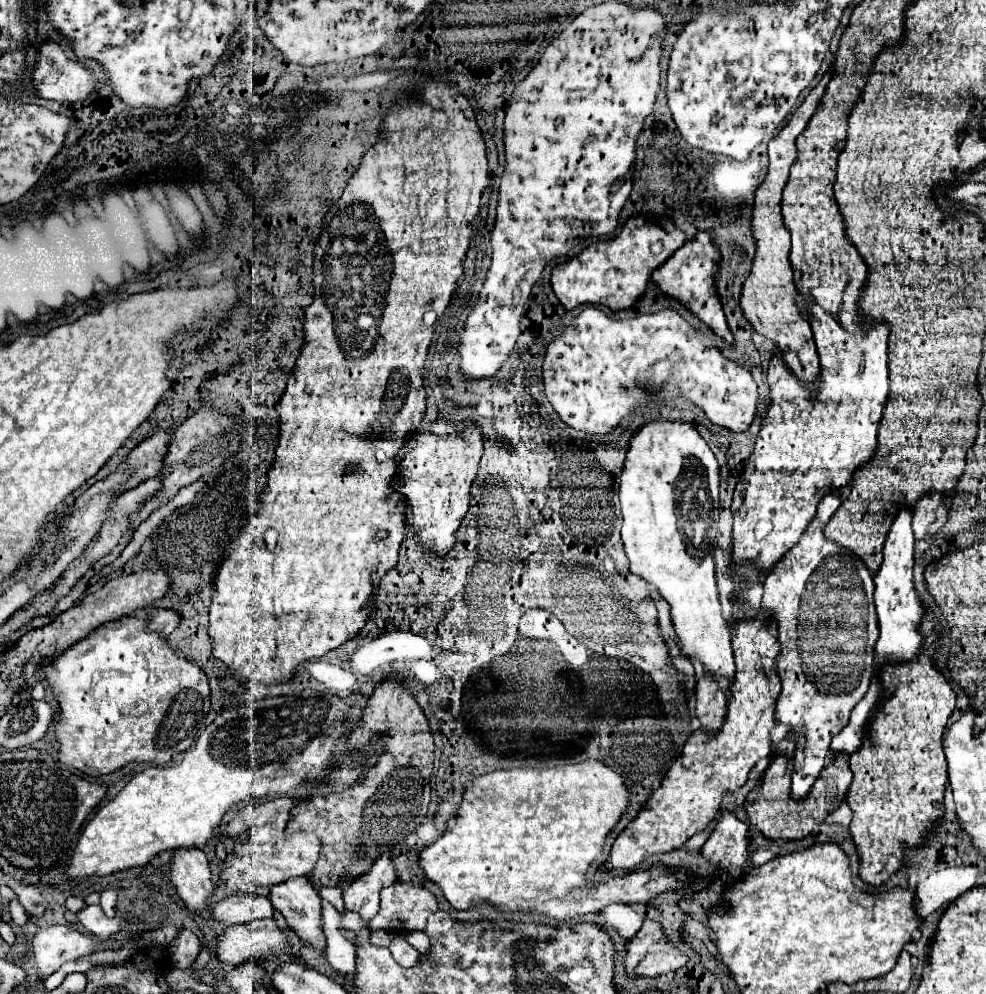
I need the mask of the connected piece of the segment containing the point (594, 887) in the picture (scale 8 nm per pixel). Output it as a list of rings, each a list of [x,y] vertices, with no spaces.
[[[597,759],[551,769],[521,767],[485,773],[469,781],[455,817],[455,825],[419,853],[419,867],[431,883],[439,885],[453,909],[469,911],[471,907],[487,903],[497,907],[501,911],[501,919],[505,921],[517,921],[509,919],[509,913],[527,913],[563,923],[587,913],[597,913],[611,903],[647,903],[669,889],[681,889],[695,881],[695,877],[687,873],[671,875],[663,867],[607,877],[605,883],[591,881],[587,869],[601,853],[607,833],[615,827],[625,809],[627,787],[621,775]]]

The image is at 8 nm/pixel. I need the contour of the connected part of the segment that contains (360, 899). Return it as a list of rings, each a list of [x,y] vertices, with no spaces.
[[[381,855],[373,867],[343,889],[343,901],[349,911],[359,913],[361,921],[367,925],[379,911],[379,893],[395,881],[395,867],[391,855]]]

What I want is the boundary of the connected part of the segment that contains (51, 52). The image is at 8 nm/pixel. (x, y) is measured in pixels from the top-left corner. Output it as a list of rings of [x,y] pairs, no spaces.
[[[43,43],[37,49],[37,63],[33,71],[33,85],[35,85],[35,95],[43,99],[55,99],[55,101],[65,101],[65,103],[75,103],[83,101],[89,93],[95,91],[95,75],[85,69],[81,63],[67,59],[63,49],[57,43]]]

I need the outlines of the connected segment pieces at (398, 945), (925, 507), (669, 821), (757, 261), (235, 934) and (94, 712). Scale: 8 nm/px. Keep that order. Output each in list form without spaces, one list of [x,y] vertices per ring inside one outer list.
[[[403,935],[393,937],[393,941],[391,941],[391,945],[389,945],[389,951],[391,951],[393,959],[395,959],[399,965],[403,965],[403,967],[413,967],[413,965],[417,965],[417,961],[419,961],[419,951],[417,951],[415,947],[411,947],[411,945],[405,941]]]
[[[939,493],[919,499],[919,503],[913,509],[913,533],[915,539],[925,539],[931,535],[937,535],[941,527],[947,521],[947,499],[943,499]]]
[[[763,609],[759,611],[757,619],[737,621],[733,651],[737,675],[731,683],[733,687],[729,687],[729,711],[721,731],[711,737],[701,729],[687,739],[681,757],[671,765],[661,781],[661,787],[653,791],[639,815],[617,835],[601,869],[633,869],[655,853],[667,853],[683,847],[687,839],[707,829],[707,825],[719,813],[723,797],[739,789],[747,781],[747,775],[755,763],[771,753],[769,731],[777,725],[775,701],[781,693],[781,683],[775,671],[779,639],[777,627],[773,621],[765,621]]]
[[[825,75],[819,85],[807,95],[807,99],[801,103],[801,107],[793,113],[785,129],[769,141],[769,173],[765,181],[759,185],[755,193],[755,209],[753,209],[753,235],[757,239],[757,253],[753,259],[753,269],[743,285],[741,293],[741,309],[745,313],[745,319],[751,323],[753,331],[759,335],[775,341],[783,363],[793,371],[793,375],[805,383],[807,387],[817,387],[819,375],[819,355],[813,339],[813,331],[807,319],[799,313],[795,305],[795,285],[793,285],[793,269],[789,261],[789,249],[791,249],[791,239],[789,231],[785,229],[783,215],[781,215],[781,193],[789,177],[789,167],[797,159],[797,149],[795,149],[795,139],[797,135],[807,127],[811,115],[815,113],[823,91],[829,83],[831,75]]]
[[[263,919],[263,921],[251,921],[245,925],[233,925],[229,929],[225,929],[217,941],[215,941],[215,953],[217,959],[223,965],[237,965],[243,963],[251,957],[259,957],[259,955],[279,955],[281,951],[285,953],[297,953],[297,947],[293,947],[289,943],[289,937],[285,931],[281,931],[275,923],[275,919]]]
[[[121,617],[91,631],[79,643],[73,643],[61,657],[43,667],[43,675],[53,689],[59,705],[55,737],[59,741],[59,761],[75,767],[89,777],[115,773],[127,763],[165,765],[173,753],[187,751],[199,735],[209,713],[207,675],[187,659],[179,659],[163,635],[145,631],[147,621]]]

